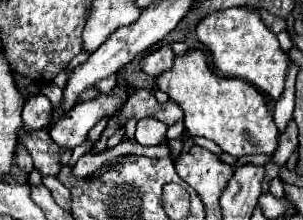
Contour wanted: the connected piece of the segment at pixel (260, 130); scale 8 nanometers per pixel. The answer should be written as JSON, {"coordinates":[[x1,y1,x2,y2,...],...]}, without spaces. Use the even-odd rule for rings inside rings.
{"coordinates":[[189,49,185,55,175,55,173,67,163,71,163,75,157,75,155,85,183,109,183,121,189,135,207,137,233,157,273,153,277,149,279,129,261,91,243,79,215,75,203,49]]}

